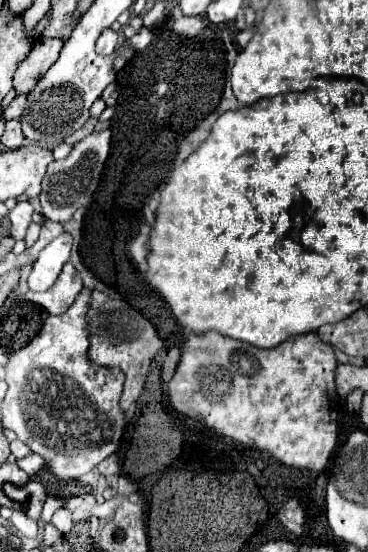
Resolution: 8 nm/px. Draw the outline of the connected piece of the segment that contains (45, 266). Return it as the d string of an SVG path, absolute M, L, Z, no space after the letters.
M62 233L40 251L38 259L34 261L32 273L28 275L30 291L46 291L52 287L52 283L60 275L62 265L70 259L70 247L72 247L70 233Z

